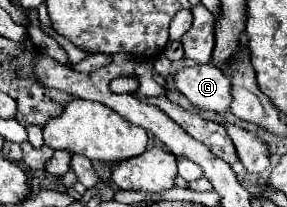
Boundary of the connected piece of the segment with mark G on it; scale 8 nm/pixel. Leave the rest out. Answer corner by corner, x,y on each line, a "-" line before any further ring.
211,63
179,69
173,83
201,111
225,115
231,109
231,81

